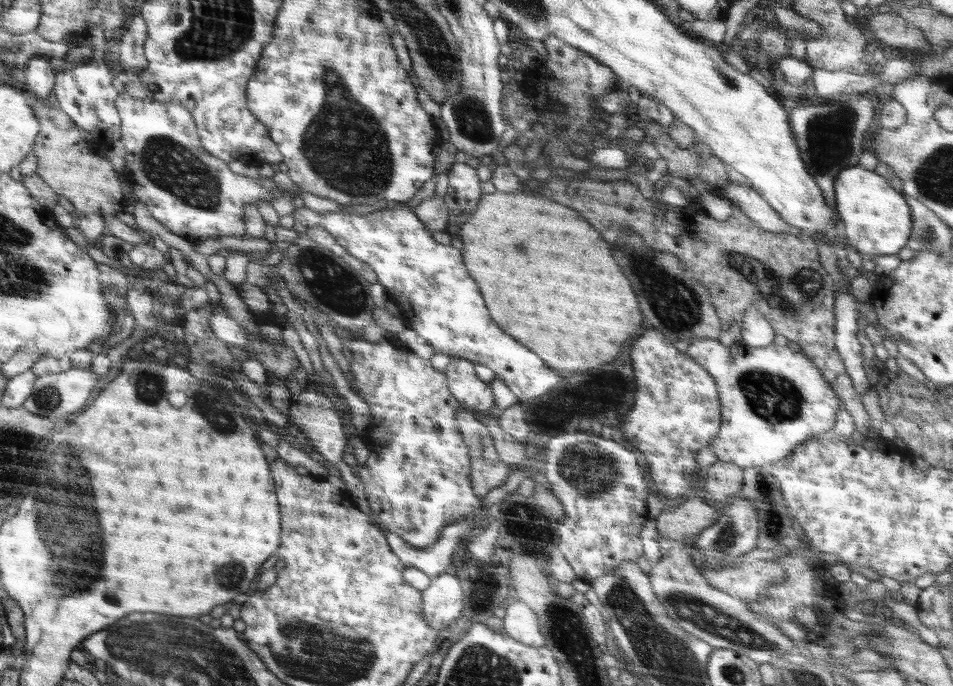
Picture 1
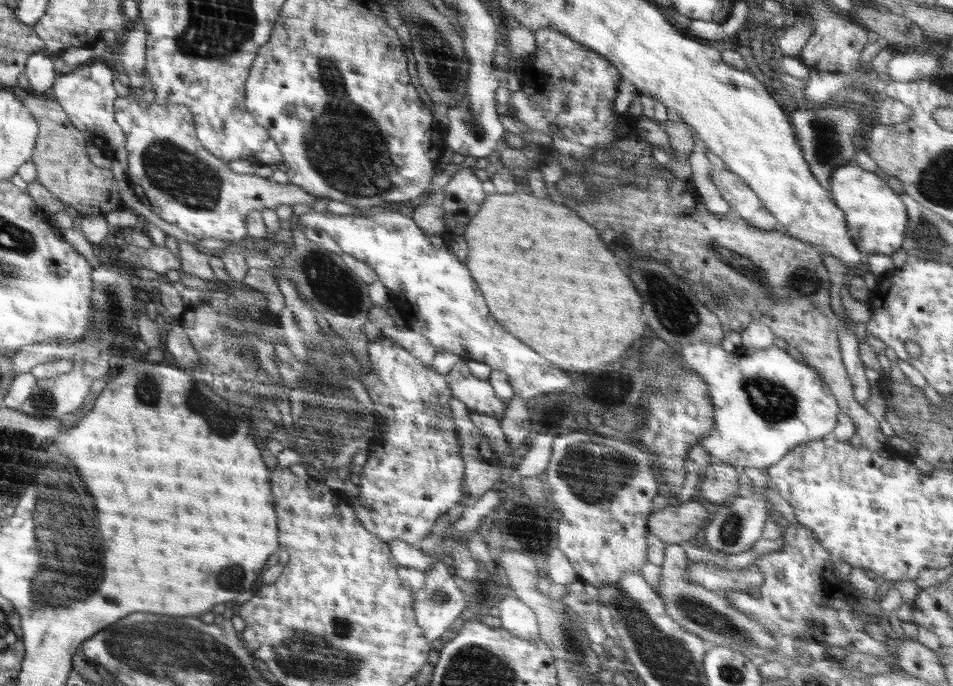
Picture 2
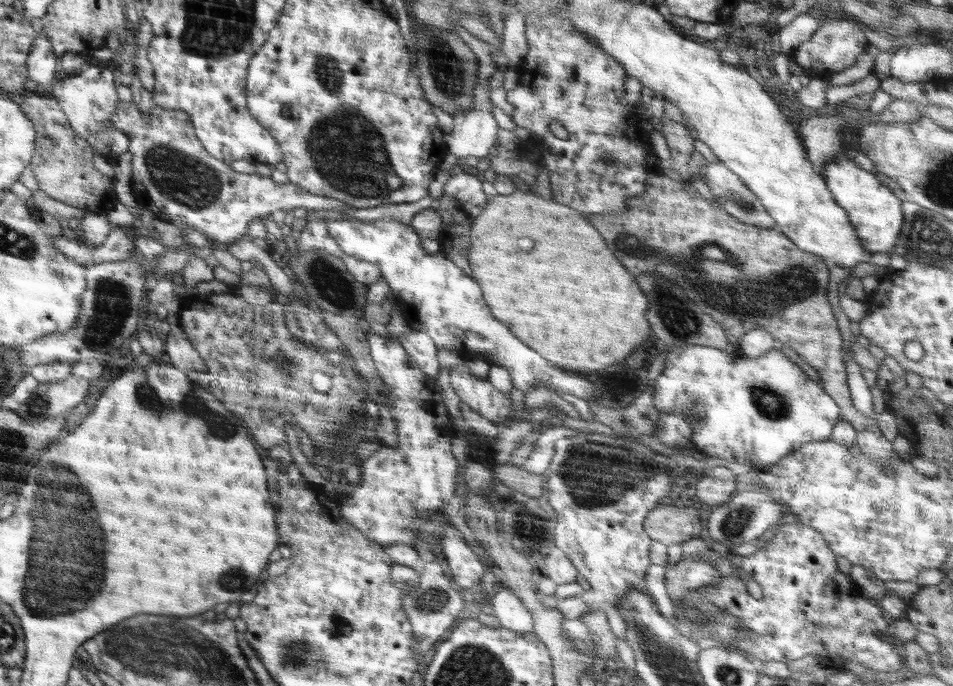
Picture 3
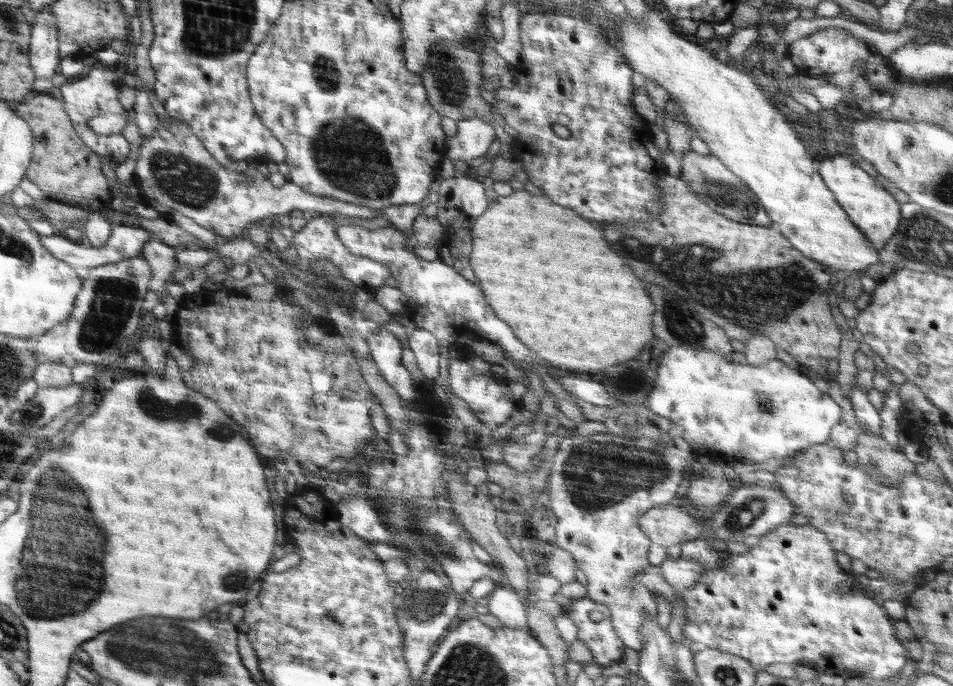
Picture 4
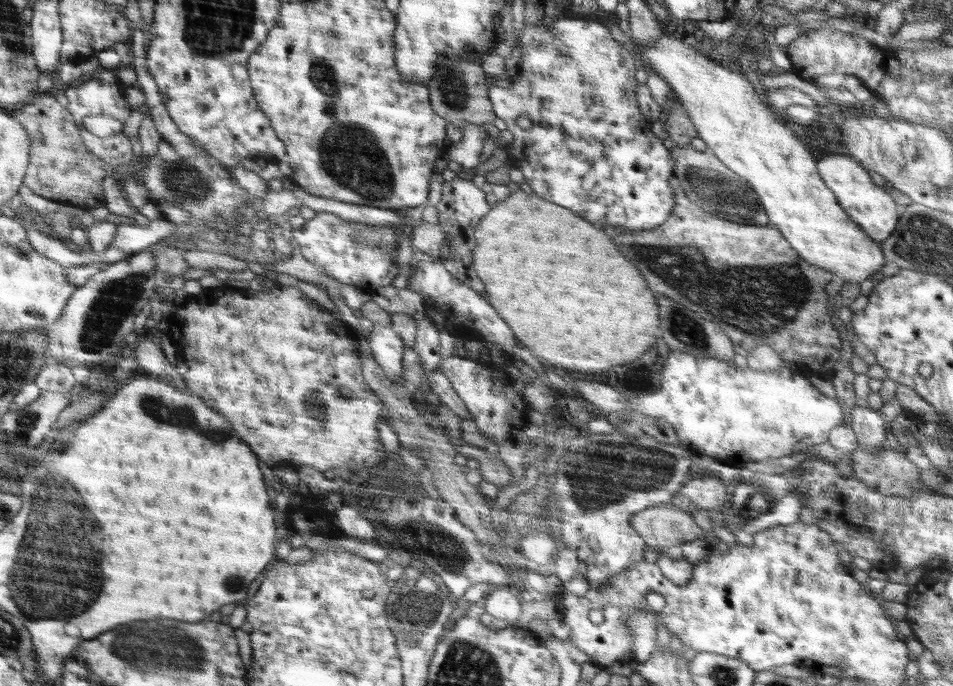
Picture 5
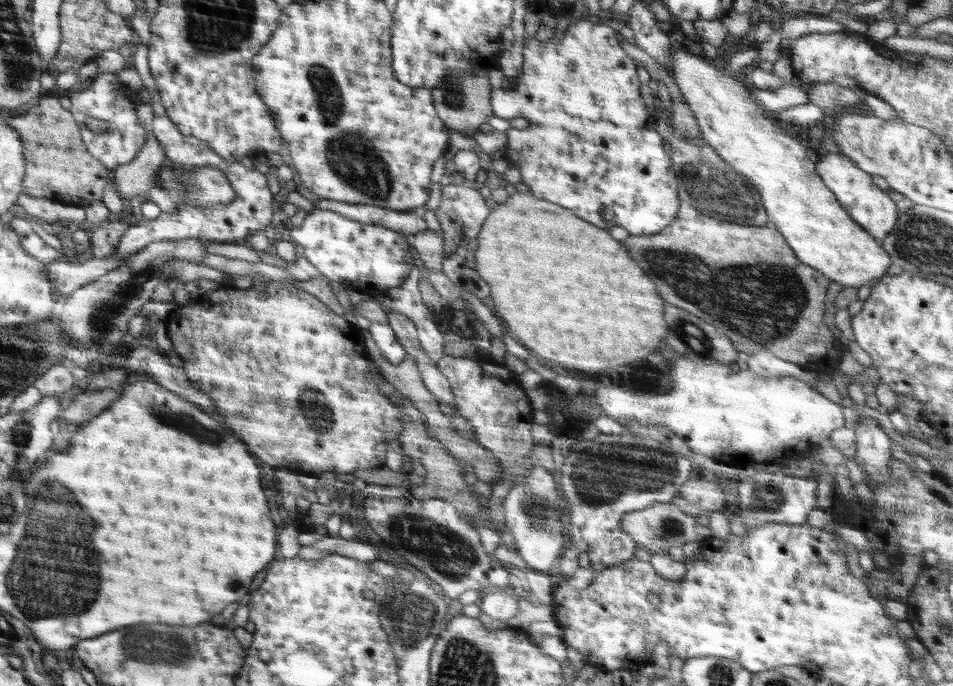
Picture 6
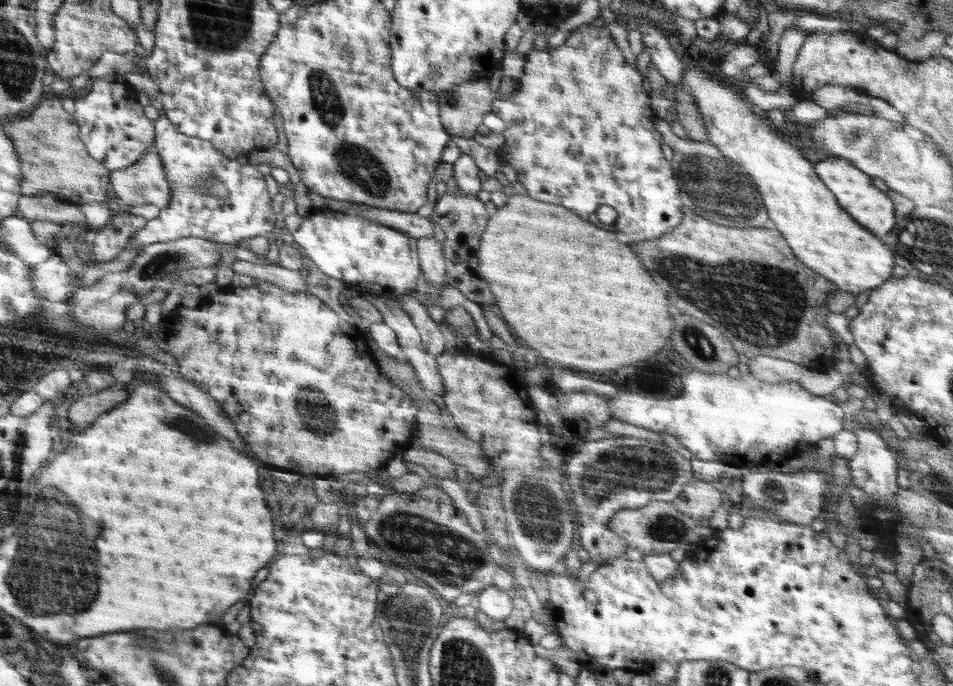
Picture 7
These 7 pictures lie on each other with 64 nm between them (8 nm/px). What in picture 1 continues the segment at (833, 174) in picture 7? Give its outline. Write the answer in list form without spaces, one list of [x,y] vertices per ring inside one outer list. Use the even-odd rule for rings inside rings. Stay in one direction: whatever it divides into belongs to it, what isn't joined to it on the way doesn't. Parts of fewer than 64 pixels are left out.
[[[856,164],[838,174],[834,192],[844,237],[862,258],[898,254],[905,247],[912,232],[911,210],[903,194],[890,187],[884,177]]]

